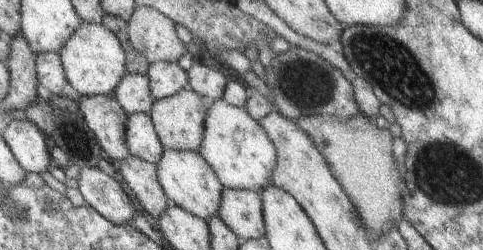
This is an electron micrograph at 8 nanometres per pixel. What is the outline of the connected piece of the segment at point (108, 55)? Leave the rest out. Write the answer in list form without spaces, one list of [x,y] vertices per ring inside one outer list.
[[[83,21],[68,38],[59,52],[66,82],[80,94],[80,97],[113,94],[116,86],[126,76],[126,56],[118,38],[101,23]]]

